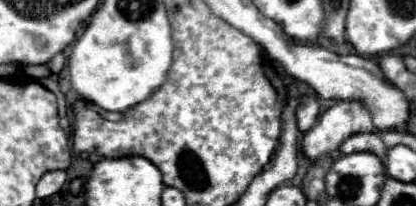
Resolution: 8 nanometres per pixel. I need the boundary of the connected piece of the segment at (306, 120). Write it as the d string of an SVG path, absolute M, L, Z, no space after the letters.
M299 96L299 106L297 106L297 124L301 132L307 132L319 116L319 104L317 98L311 96Z

